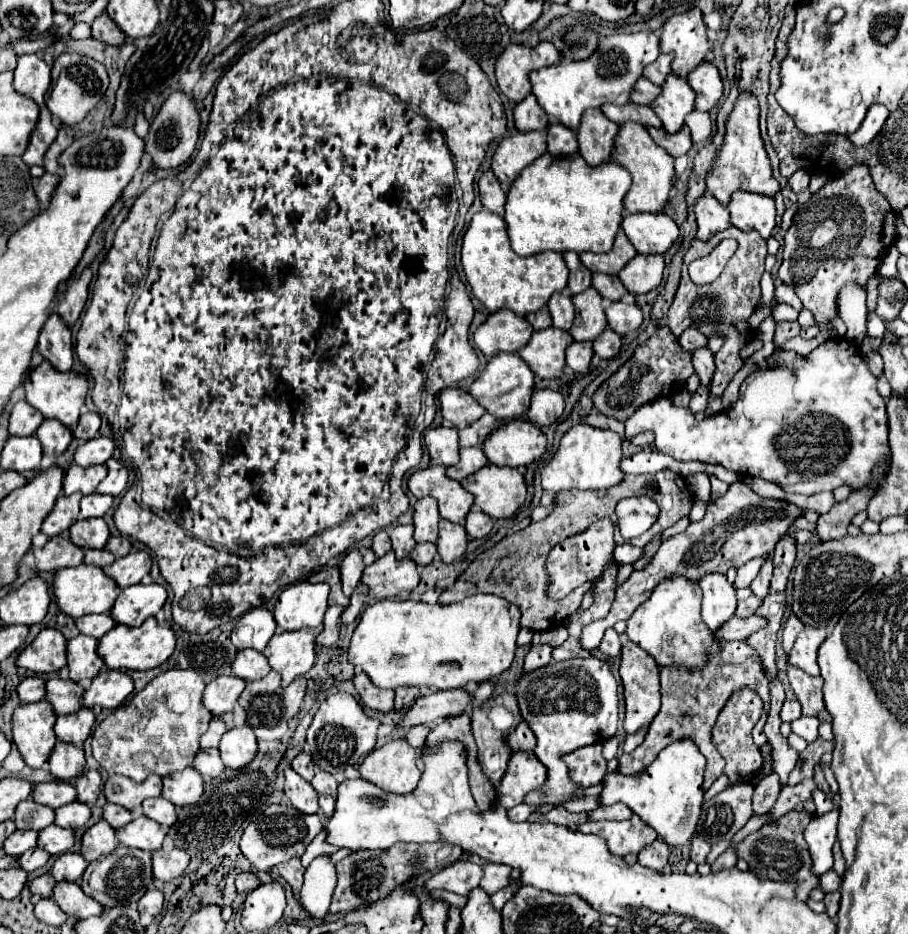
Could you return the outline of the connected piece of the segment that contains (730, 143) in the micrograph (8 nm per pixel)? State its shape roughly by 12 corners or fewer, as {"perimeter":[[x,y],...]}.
{"perimeter":[[742,94],[708,190],[724,206],[738,190],[774,198],[780,184],[758,130],[758,102]]}

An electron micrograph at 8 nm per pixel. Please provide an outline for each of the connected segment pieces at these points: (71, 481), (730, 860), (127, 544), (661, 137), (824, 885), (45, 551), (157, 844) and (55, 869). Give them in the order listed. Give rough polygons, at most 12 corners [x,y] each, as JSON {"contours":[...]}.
{"contours":[[[72,464],[62,480],[68,496],[92,494],[108,474],[106,464]],[[726,850],[710,866],[712,874],[732,868],[736,864],[736,852]],[[126,536],[108,540],[106,550],[116,558],[132,552],[132,542]],[[688,126],[678,134],[648,128],[650,136],[674,158],[688,154]],[[832,870],[820,876],[824,894],[840,888],[840,876]],[[54,536],[34,550],[40,572],[84,562],[84,550]],[[138,816],[116,830],[124,846],[156,852],[166,830]],[[82,854],[56,858],[50,874],[58,882],[78,882],[88,862]]]}

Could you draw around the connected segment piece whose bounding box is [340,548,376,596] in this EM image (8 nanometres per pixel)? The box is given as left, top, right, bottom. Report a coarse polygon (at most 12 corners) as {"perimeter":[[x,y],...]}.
{"perimeter":[[372,548],[348,552],[340,564],[344,594],[350,596],[366,566],[376,560]]}

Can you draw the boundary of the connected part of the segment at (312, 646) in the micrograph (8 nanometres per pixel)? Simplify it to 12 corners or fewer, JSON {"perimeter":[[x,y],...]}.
{"perimeter":[[322,628],[276,634],[264,656],[284,686],[316,660]]}

